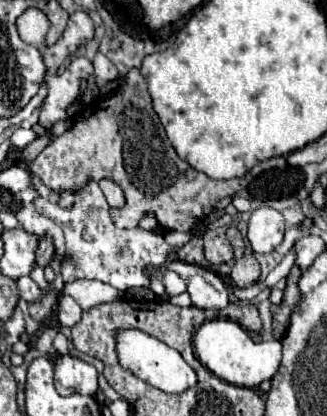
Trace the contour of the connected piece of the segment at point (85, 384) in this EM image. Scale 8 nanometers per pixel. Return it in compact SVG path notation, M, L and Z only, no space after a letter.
M57 332L55 336L55 348L59 352L59 360L55 362L55 388L59 394L69 396L73 392L77 394L87 394L87 396L97 396L99 384L97 384L97 370L95 366L73 358L69 354L67 338L63 332Z

